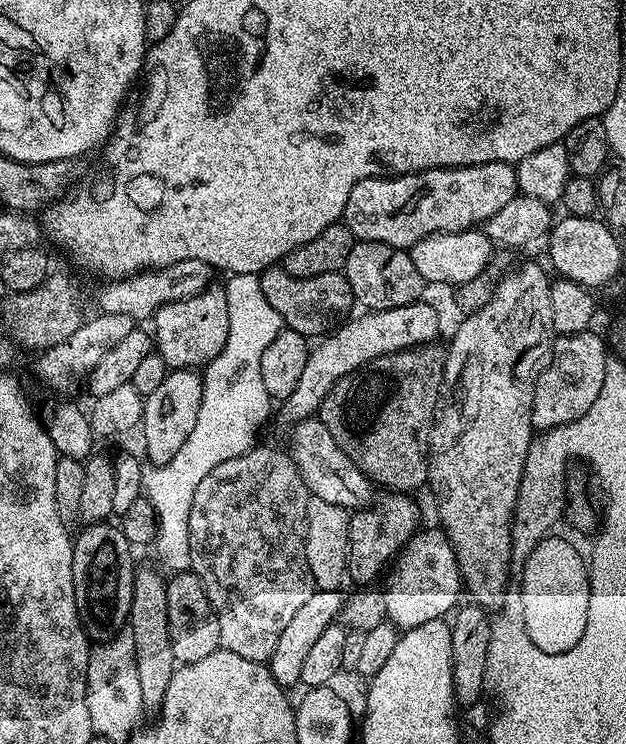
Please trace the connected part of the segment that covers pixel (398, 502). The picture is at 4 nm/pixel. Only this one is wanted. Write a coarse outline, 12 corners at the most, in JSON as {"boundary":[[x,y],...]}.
{"boundary":[[385,491],[348,522],[347,579],[389,567],[421,527],[411,495]]}

